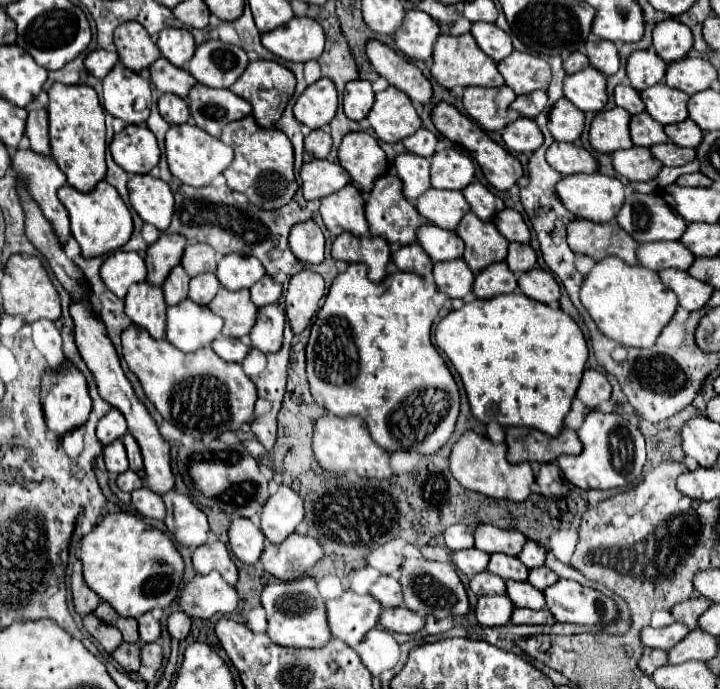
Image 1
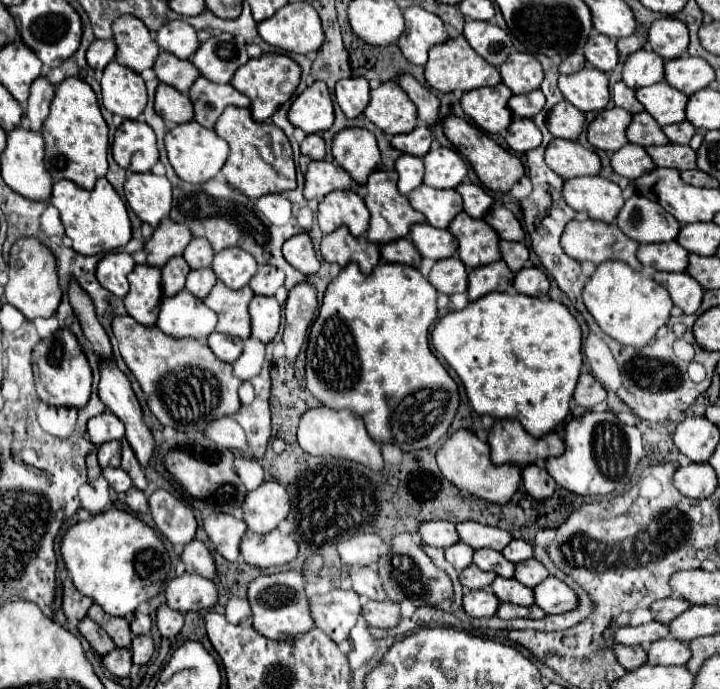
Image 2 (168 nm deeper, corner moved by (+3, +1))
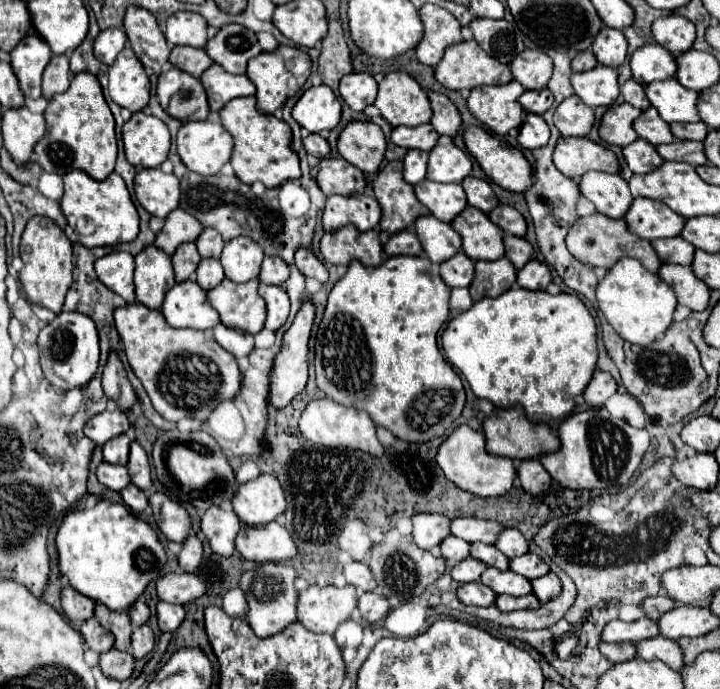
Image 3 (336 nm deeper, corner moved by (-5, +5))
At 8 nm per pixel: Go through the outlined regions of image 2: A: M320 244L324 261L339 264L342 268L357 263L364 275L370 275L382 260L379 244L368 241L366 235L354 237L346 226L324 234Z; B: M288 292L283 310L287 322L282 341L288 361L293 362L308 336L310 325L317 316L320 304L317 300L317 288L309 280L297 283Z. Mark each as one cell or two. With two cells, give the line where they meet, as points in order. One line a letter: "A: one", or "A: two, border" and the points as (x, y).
A: one
B: one

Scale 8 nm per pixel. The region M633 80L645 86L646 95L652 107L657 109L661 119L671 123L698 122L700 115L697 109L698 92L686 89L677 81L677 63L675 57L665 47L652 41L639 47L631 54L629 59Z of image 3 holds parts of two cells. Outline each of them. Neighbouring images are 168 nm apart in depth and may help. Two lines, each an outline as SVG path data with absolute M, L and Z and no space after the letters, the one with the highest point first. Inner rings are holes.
M652 41L639 47L629 59L633 80L646 86L656 81L676 78L675 57L665 47Z
M677 78L650 83L645 90L652 107L667 124L700 121L698 92L686 89Z

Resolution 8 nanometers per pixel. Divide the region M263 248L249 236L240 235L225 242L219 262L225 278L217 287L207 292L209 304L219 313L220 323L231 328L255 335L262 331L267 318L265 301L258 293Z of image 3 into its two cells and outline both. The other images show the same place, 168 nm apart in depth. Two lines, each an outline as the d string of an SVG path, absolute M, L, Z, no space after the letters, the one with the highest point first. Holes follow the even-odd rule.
M240 235L225 242L219 262L225 278L235 283L245 283L259 278L264 256L263 248L254 239Z
M223 278L223 281L217 287L206 291L209 304L219 313L220 323L244 333L251 333L251 335L262 331L265 326L267 312L265 301L258 293L259 284L258 279L251 279L251 281L245 283L235 283Z

